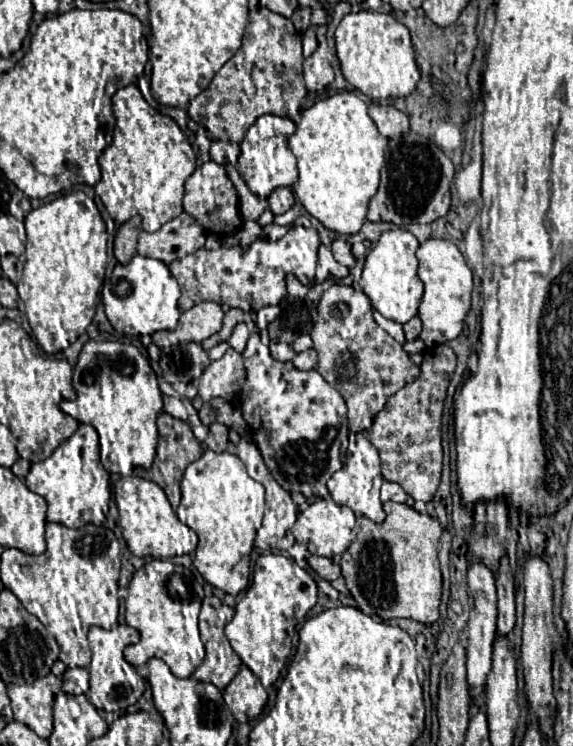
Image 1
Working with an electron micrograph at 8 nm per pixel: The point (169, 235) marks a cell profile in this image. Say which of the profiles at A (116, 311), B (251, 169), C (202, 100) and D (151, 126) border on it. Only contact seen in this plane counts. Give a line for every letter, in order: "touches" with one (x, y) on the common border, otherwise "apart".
A: touches (152, 257)
B: apart
C: apart
D: touches (162, 225)

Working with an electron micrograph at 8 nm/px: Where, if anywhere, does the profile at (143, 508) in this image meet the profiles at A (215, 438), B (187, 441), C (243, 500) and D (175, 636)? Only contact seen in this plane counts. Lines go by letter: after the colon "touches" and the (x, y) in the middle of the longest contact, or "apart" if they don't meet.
A: apart
B: touches (165, 494)
C: touches (190, 528)
D: touches (159, 559)

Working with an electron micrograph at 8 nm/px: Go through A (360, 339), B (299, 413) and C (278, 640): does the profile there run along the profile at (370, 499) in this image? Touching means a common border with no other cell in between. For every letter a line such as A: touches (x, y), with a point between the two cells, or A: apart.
A: touches (357, 432)
B: touches (340, 467)
C: apart

